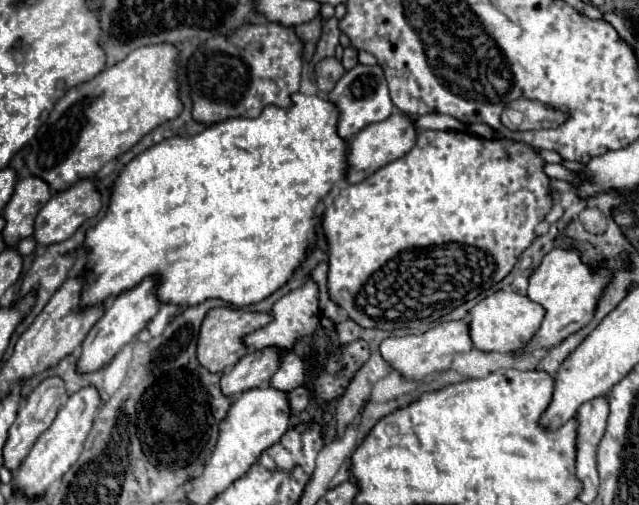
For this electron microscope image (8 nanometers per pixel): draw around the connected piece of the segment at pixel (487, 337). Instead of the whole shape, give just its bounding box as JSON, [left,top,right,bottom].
[466,290,546,354]

